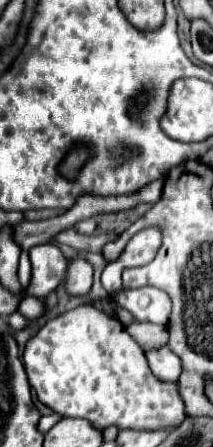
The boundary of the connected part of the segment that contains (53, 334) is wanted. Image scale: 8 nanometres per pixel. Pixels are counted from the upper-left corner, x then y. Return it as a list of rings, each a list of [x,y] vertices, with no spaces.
[[[83,304],[75,310],[69,310],[53,320],[49,320],[39,332],[27,342],[23,350],[23,364],[31,388],[37,392],[37,398],[57,412],[59,416],[75,416],[91,422],[93,428],[105,430],[117,426],[119,430],[175,430],[187,418],[185,404],[179,394],[177,382],[159,380],[145,358],[143,348],[127,334],[125,326],[109,318],[95,306]]]

